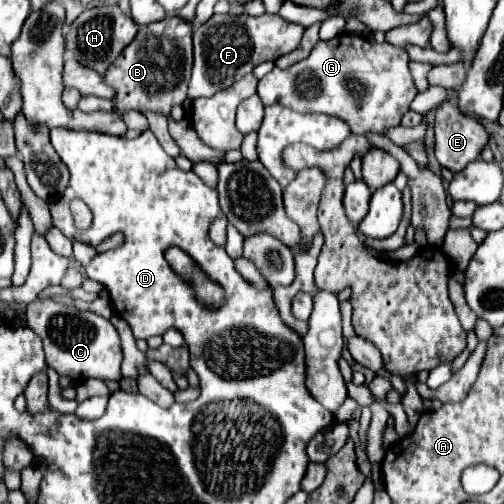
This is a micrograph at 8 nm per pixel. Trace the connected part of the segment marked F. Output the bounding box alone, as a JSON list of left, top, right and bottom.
[190,14,304,98]

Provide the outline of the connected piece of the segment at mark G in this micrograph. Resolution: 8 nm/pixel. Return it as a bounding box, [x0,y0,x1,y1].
[257,32,418,134]

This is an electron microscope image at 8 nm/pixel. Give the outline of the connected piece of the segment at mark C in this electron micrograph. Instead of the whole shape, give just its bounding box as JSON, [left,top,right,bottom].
[26,300,122,380]

